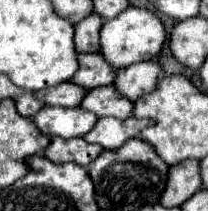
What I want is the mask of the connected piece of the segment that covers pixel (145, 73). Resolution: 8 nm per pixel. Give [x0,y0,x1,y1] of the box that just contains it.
[114,61,162,99]

